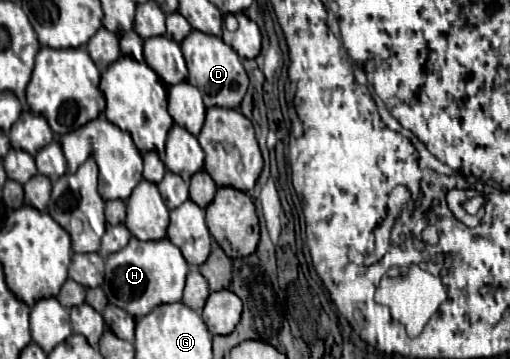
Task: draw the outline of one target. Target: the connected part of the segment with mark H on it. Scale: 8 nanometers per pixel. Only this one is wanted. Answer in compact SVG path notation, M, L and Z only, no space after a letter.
M132 237L122 251L116 251L106 259L106 283L102 289L112 305L122 307L134 319L140 319L162 303L180 301L186 273L188 263L170 239L138 241Z

